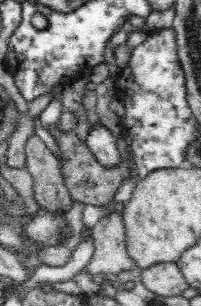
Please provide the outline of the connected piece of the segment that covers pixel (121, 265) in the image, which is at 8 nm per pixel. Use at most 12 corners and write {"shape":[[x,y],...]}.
{"shape":[[120,209],[92,230],[95,274],[138,270],[128,255]]}

